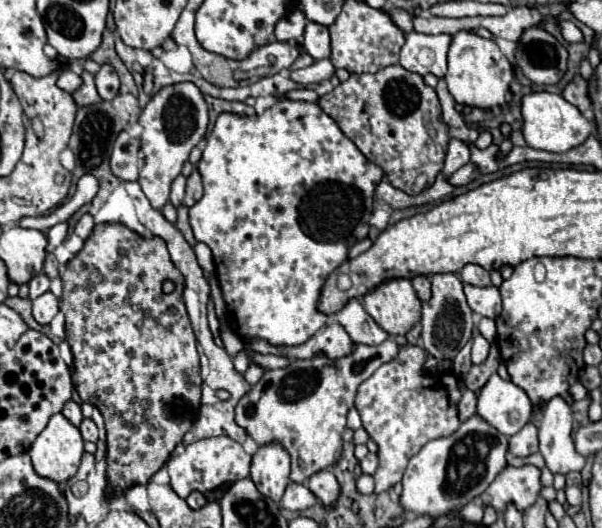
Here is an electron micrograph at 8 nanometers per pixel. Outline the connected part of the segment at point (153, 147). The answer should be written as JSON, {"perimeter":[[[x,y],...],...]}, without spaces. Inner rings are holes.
{"perimeter":[[[176,83],[172,87],[164,87],[160,89],[152,99],[150,103],[144,107],[142,115],[140,115],[140,121],[138,121],[144,131],[142,131],[142,153],[144,153],[144,167],[140,169],[140,177],[138,177],[138,183],[144,191],[144,195],[148,197],[150,205],[158,211],[162,211],[162,207],[168,203],[170,199],[170,185],[172,181],[182,173],[182,167],[184,163],[188,161],[188,155],[190,151],[204,139],[206,135],[206,129],[208,129],[208,107],[206,107],[206,101],[204,101],[204,95],[198,91],[196,85],[192,83]]]}

